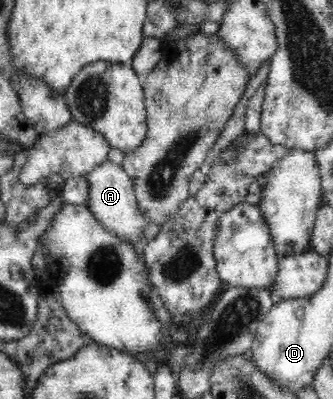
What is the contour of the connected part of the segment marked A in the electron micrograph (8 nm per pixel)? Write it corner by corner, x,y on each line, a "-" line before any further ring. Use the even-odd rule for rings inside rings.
108,160
93,168
86,177
89,181
88,209
101,226
133,246
143,236
143,230
147,228
147,220
139,211
131,177
124,171
122,165
116,165

